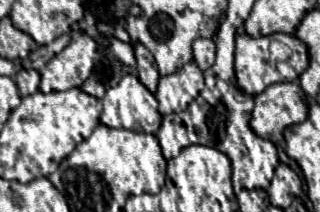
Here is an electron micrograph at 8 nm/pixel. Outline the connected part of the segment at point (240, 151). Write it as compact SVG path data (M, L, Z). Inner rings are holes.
M224 20L222 22L220 34L224 34L224 36L216 36L216 62L212 68L208 68L204 72L206 88L200 92L202 102L194 100L192 108L188 108L186 114L180 114L180 116L178 114L166 114L162 118L162 126L156 134L166 160L178 156L180 150L186 148L190 142L212 146L212 148L218 148L220 152L224 152L232 162L234 192L240 192L242 188L266 190L270 186L272 176L274 176L274 168L280 164L276 146L270 140L252 134L250 116L252 116L252 108L254 108L254 98L250 94L246 94L244 90L240 90L240 86L236 84L236 76L234 76L234 32L242 22L244 20ZM222 82L228 86L228 90L220 98L216 98L216 88Z

